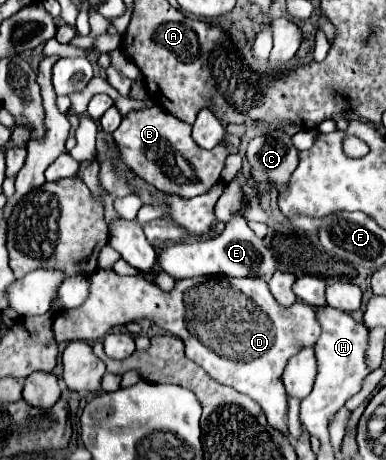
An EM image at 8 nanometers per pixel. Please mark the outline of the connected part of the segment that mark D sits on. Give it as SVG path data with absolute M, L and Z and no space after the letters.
M97 269L92 274L90 283L90 297L76 309L60 311L54 317L52 333L58 343L62 341L98 341L106 337L114 327L126 325L130 321L148 319L160 329L180 337L186 345L186 357L190 361L196 361L212 379L216 379L222 385L230 385L240 393L250 395L268 417L268 423L288 435L286 427L286 389L282 385L282 371L286 367L286 361L300 351L302 347L314 345L320 335L320 323L316 323L314 309L306 303L294 303L292 307L282 307L276 303L272 293L268 291L268 285L264 279L256 277L226 277L226 275L204 275L194 279L176 281L172 291L162 291L160 287L154 287L154 283L147 281L142 275L120 276L114 271Z

